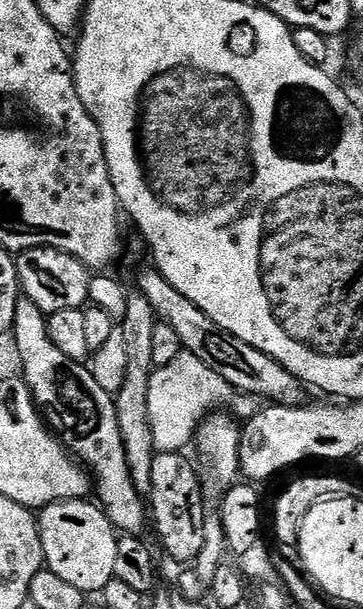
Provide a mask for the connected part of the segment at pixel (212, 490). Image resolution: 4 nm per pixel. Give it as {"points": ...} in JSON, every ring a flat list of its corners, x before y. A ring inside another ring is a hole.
{"points":[[213,412,201,421,201,425,197,427,195,435,195,447,197,446,197,454,205,461,205,474,203,470,203,491,204,505,208,507,205,511,205,523,203,524,203,548,199,549,199,554,195,561,195,569,205,583,210,583,215,576,215,572,219,572,219,568,226,561,227,547,225,545,225,533,223,532,223,524,221,523,221,501,225,498,225,492,230,486,238,481,241,473,241,465,239,464,239,444,241,443,241,426,238,419,234,418,228,412]]}

